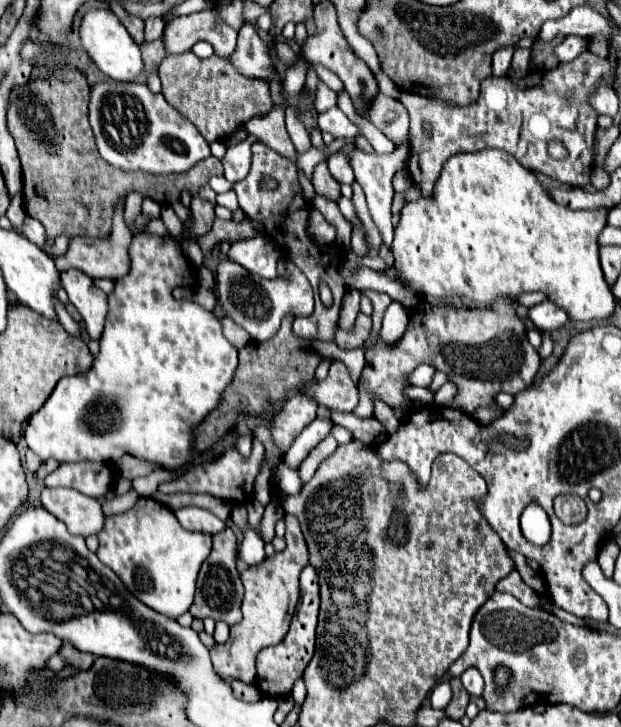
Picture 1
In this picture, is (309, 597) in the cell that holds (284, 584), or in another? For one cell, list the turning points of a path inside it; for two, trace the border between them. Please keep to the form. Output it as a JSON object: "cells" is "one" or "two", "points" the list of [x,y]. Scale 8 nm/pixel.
{"cells":"two","points":[[256,659],[262,649],[278,645],[286,636],[293,612],[295,612],[299,601],[300,575],[310,564]]}

